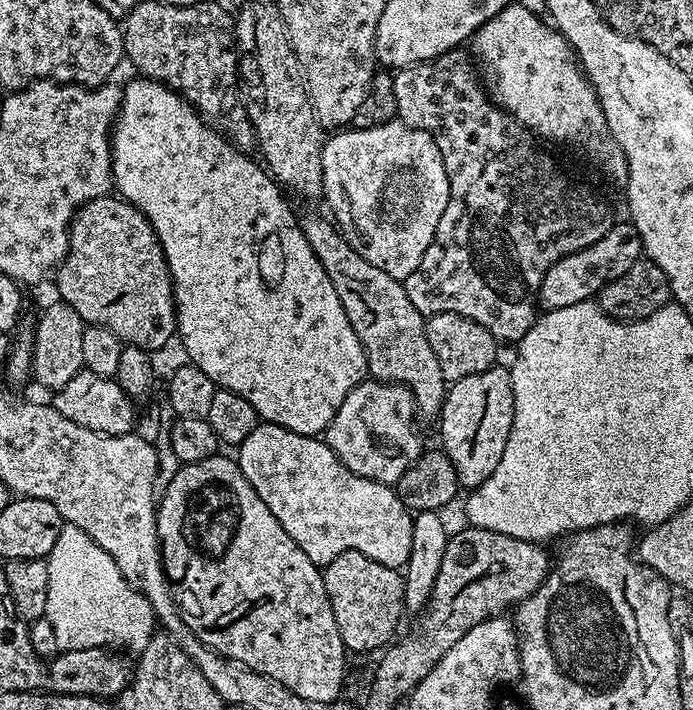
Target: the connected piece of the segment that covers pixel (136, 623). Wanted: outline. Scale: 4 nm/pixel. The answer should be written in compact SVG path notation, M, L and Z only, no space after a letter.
M65 524L54 542L54 550L47 556L50 586L46 598L46 619L54 626L54 638L61 649L82 651L87 648L107 649L108 644L129 644L134 650L147 646L158 621L152 604L136 585L127 580L118 568L114 558L98 546L82 530L73 524Z

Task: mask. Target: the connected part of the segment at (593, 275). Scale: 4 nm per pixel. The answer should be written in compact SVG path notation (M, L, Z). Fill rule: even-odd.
M631 222L613 223L608 233L600 241L578 249L562 257L550 266L546 278L540 287L539 297L544 298L544 308L551 310L562 306L574 306L583 300L599 297L605 284L622 278L644 256L644 242L638 230Z

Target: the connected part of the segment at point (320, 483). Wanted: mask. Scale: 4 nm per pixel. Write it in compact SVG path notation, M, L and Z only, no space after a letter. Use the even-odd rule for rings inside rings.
M257 423L256 428L238 446L238 463L246 482L254 486L258 498L266 502L270 514L278 518L282 530L294 538L298 550L318 566L328 564L346 550L358 550L382 566L403 569L410 558L413 513L405 508L389 485L355 476L334 454L323 439L303 436L277 424Z

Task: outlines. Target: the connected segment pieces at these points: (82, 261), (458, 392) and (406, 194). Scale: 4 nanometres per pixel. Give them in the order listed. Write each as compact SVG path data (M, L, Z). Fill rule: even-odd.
M102 196L84 205L70 228L68 254L60 265L55 280L60 286L59 299L69 304L85 325L97 324L113 332L125 345L147 350L164 348L177 335L176 297L172 287L172 271L152 223L123 198Z
M493 366L482 374L470 374L470 378L451 381L444 393L444 403L438 409L440 416L440 440L442 451L456 467L461 489L477 488L490 474L494 474L498 462L502 462L502 450L506 450L506 438L510 438L510 426L514 422L514 390L512 373L507 367Z
M399 122L337 131L324 142L322 178L323 199L328 199L328 204L332 207L331 219L347 237L348 245L359 256L366 258L370 266L386 270L390 278L403 282L407 276L414 274L426 250L436 239L438 222L442 222L442 214L450 198L446 166L429 132Z

